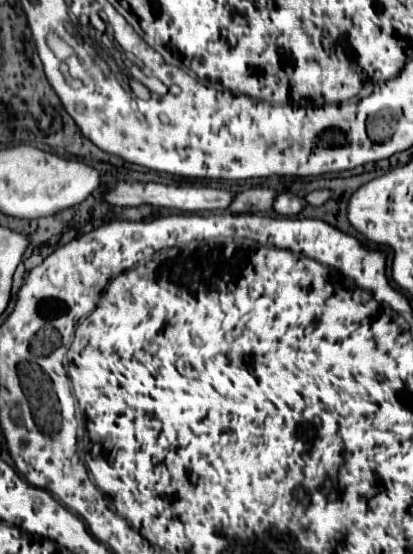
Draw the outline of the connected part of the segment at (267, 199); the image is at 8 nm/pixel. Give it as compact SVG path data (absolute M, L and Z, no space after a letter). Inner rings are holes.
M251 188L245 192L239 192L229 210L235 214L259 214L259 212L269 212L273 208L277 190L273 188Z

